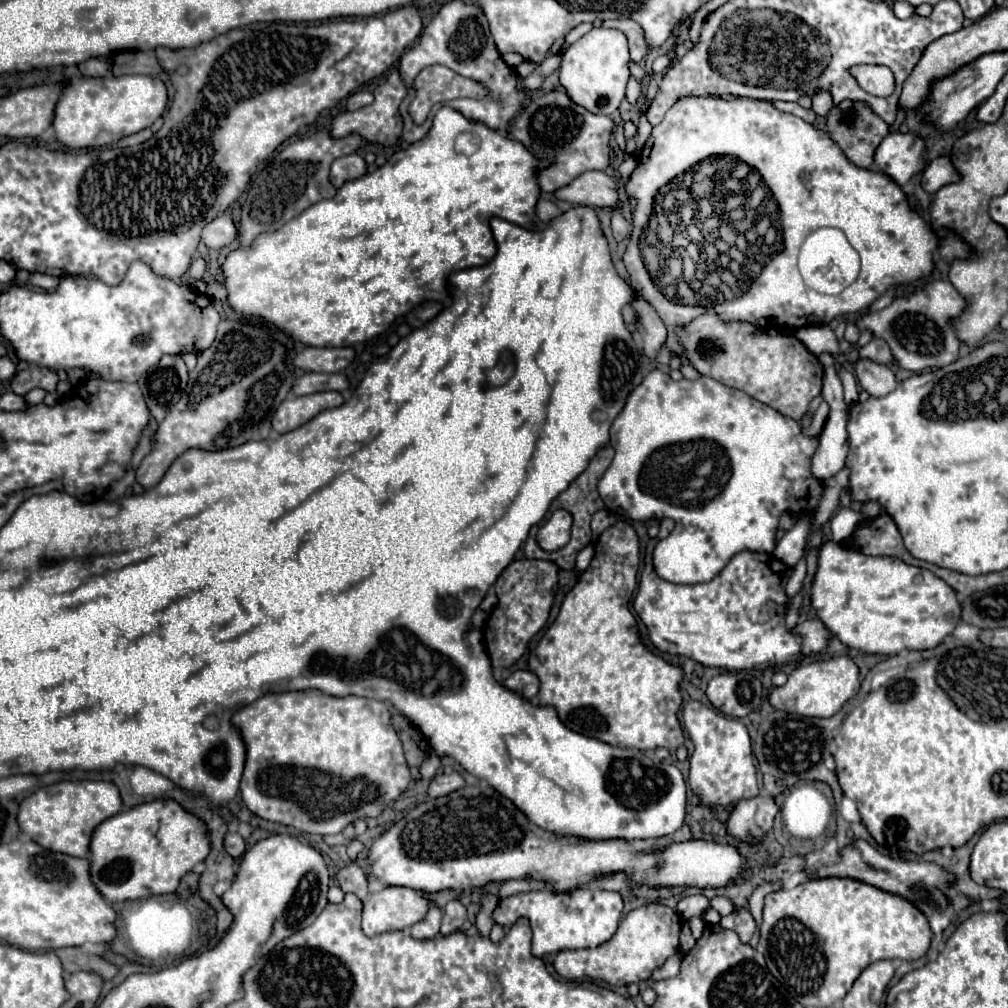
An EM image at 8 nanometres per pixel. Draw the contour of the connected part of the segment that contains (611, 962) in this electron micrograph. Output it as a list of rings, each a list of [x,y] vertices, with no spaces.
[[[660,903],[642,905],[630,911],[616,931],[616,935],[594,947],[594,949],[574,949],[560,951],[554,959],[554,969],[560,977],[576,979],[600,979],[610,985],[630,985],[644,979],[650,979],[652,971],[660,967],[668,957],[678,953],[678,933],[680,933],[680,915]]]

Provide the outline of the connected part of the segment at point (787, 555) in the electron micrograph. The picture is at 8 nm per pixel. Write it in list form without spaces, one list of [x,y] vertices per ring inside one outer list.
[[[800,519],[774,547],[774,557],[778,557],[782,563],[794,567],[800,557],[804,555],[804,547],[806,547],[806,537],[808,537],[808,529],[810,529],[810,521]]]

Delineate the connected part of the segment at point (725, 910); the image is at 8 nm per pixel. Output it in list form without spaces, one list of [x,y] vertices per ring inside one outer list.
[[[716,895],[714,899],[710,899],[710,907],[716,909],[720,915],[734,913],[734,903],[726,895]]]

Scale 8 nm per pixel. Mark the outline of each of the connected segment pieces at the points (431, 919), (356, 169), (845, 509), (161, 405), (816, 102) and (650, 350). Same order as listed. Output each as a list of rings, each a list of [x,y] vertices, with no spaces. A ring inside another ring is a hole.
[[[432,907],[428,915],[412,927],[410,935],[414,939],[434,939],[440,933],[440,923],[442,923],[442,911],[438,907]]]
[[[352,153],[352,155],[344,155],[340,159],[336,159],[332,163],[332,173],[330,173],[330,179],[332,179],[332,185],[336,189],[340,189],[346,181],[352,181],[352,179],[358,179],[366,173],[366,163],[360,155]]]
[[[844,493],[840,513],[836,513],[830,520],[834,541],[844,541],[848,535],[852,535],[852,531],[856,529],[856,523],[860,523],[860,519],[864,519],[864,515],[850,509],[850,497],[848,497],[848,493]]]
[[[164,355],[156,371],[148,371],[140,377],[138,385],[144,393],[152,417],[160,423],[174,401],[184,393],[188,383],[188,369],[180,355]]]
[[[822,91],[822,93],[818,93],[818,95],[812,97],[812,111],[816,115],[826,117],[830,113],[830,109],[832,109],[832,97],[826,91]]]
[[[632,289],[632,307],[638,313],[638,331],[642,335],[644,353],[654,359],[666,339],[666,325],[662,323],[654,307],[636,289]]]

